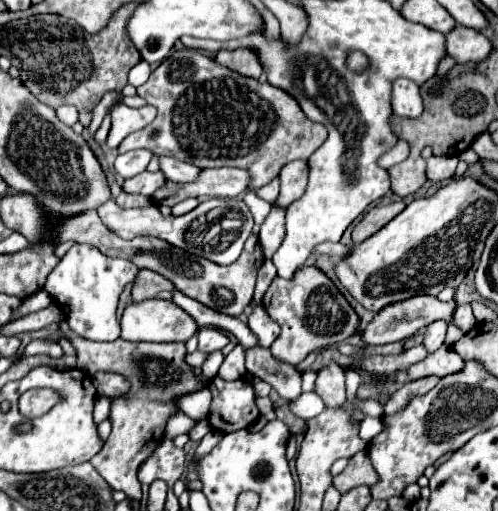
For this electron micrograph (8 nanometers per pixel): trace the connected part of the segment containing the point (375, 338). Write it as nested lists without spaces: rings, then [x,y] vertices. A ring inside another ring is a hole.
[[[418,295],[418,297],[412,297],[410,301],[398,301],[398,305],[388,305],[374,317],[370,327],[364,331],[364,343],[366,345],[384,345],[384,343],[392,343],[392,341],[404,341],[404,339],[412,337],[414,333],[422,331],[426,325],[430,325],[436,319],[446,319],[448,323],[454,323],[454,311],[456,311],[456,301],[442,303],[430,295]]]

